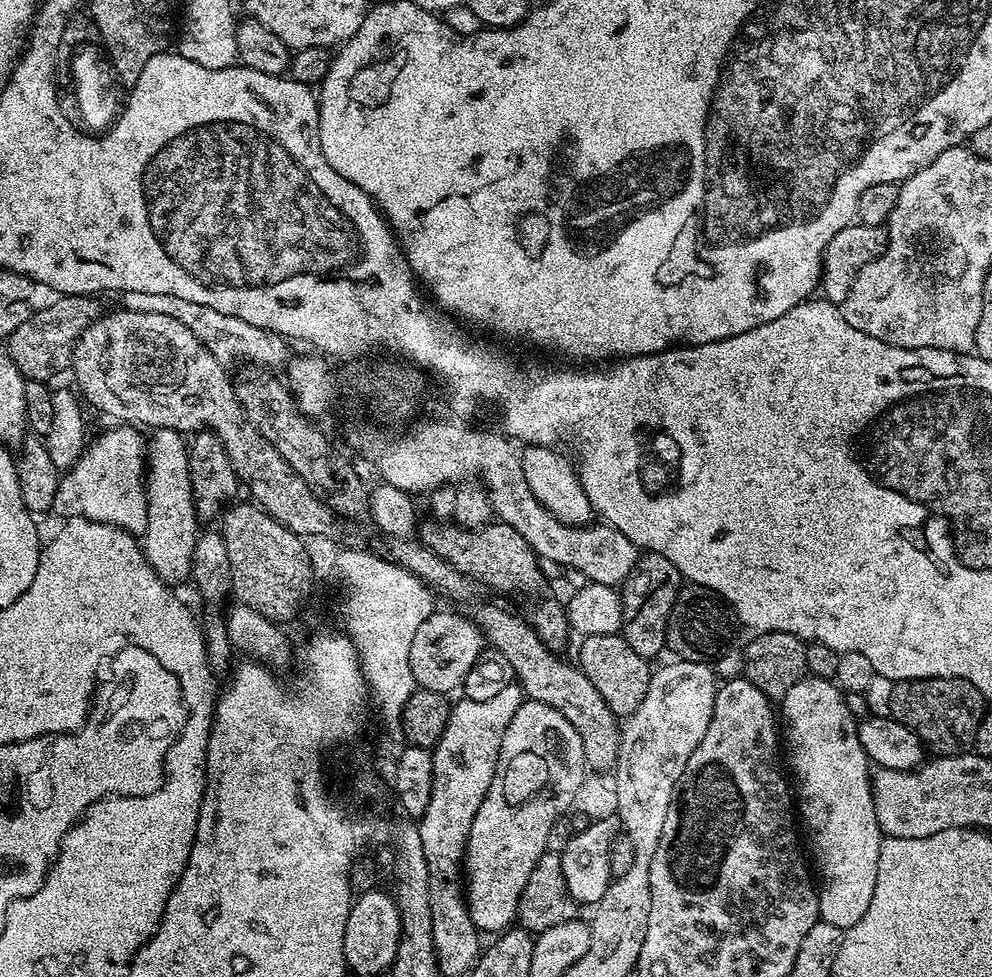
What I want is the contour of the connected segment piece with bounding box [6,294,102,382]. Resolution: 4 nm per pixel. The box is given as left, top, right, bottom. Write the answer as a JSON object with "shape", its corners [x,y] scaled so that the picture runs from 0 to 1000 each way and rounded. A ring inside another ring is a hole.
{"shape":[[[90,301],[87,303],[66,303],[61,302],[56,305],[53,311],[48,311],[45,315],[37,314],[35,319],[26,330],[18,337],[14,338],[12,344],[6,348],[6,355],[8,357],[8,365],[12,367],[13,373],[18,375],[18,379],[23,383],[25,390],[29,389],[43,389],[45,391],[51,390],[52,381],[60,381],[70,376],[73,367],[74,356],[81,343],[88,338],[90,331],[94,328],[101,327],[103,316],[96,302]]]}

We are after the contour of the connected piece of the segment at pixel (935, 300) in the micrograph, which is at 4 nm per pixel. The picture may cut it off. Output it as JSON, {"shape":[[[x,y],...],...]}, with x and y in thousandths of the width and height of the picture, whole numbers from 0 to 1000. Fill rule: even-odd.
{"shape":[[[965,149],[946,158],[942,166],[927,172],[906,189],[904,207],[898,212],[893,226],[897,234],[895,255],[885,264],[881,264],[881,268],[869,274],[865,285],[861,285],[861,293],[857,293],[855,298],[854,314],[859,314],[858,322],[862,331],[870,336],[875,344],[880,344],[906,356],[945,356],[965,362],[980,360],[980,357],[976,355],[976,308],[979,307],[979,301],[976,300],[976,180],[980,180],[980,172],[984,172],[984,159],[980,156],[979,150]]]}

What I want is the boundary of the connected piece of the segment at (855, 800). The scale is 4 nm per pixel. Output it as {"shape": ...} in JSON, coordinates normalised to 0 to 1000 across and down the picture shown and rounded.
{"shape":[[[811,691],[802,701],[796,703],[794,709],[788,715],[790,723],[790,737],[794,740],[794,757],[792,753],[792,762],[798,765],[798,786],[802,789],[802,798],[800,794],[800,802],[806,806],[806,815],[804,811],[804,835],[815,846],[815,856],[813,852],[813,860],[819,863],[819,872],[823,875],[823,884],[827,887],[827,897],[825,893],[825,912],[827,914],[827,941],[837,948],[845,948],[848,952],[854,952],[863,947],[869,940],[869,936],[873,936],[873,931],[877,927],[877,919],[881,919],[881,907],[885,899],[885,878],[887,877],[887,865],[889,863],[889,853],[886,847],[885,837],[882,836],[881,817],[879,816],[879,794],[877,793],[877,779],[873,768],[870,767],[869,759],[866,758],[866,747],[864,745],[864,734],[859,734],[859,729],[855,726],[855,721],[851,718],[852,709],[838,695],[830,696],[827,692]]]}

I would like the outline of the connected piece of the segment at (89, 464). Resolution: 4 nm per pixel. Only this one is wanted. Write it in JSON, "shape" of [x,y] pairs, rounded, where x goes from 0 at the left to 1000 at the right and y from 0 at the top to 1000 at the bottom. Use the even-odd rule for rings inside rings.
{"shape":[[[117,436],[114,442],[105,442],[93,455],[91,453],[77,468],[72,480],[64,484],[60,492],[59,519],[69,523],[70,529],[86,528],[89,532],[113,536],[132,547],[144,546],[149,538],[150,501],[147,498],[147,450],[133,436]]]}

